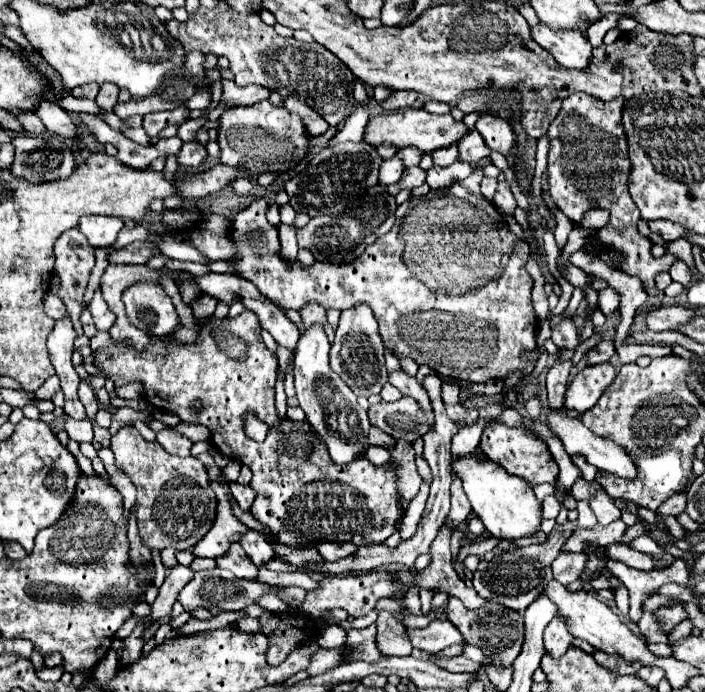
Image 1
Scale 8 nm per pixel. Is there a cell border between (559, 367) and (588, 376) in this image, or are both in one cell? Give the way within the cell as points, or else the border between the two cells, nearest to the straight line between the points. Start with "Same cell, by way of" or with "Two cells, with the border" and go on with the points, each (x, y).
Two cells, with the border (566, 409), (563, 403), (563, 397), (566, 397), (570, 376), (572, 376), (573, 374)

